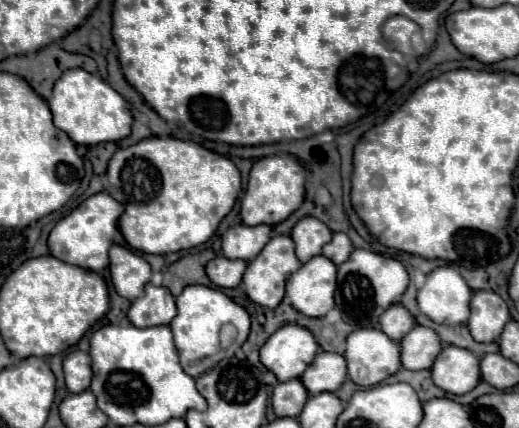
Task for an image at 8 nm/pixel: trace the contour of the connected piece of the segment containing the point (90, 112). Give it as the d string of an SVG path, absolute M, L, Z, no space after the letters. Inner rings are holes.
M82 68L66 70L56 80L48 106L54 116L54 126L66 132L74 144L94 146L100 142L122 140L130 134L132 114L130 114L128 102L114 88L110 88L104 80L92 76L90 72Z

